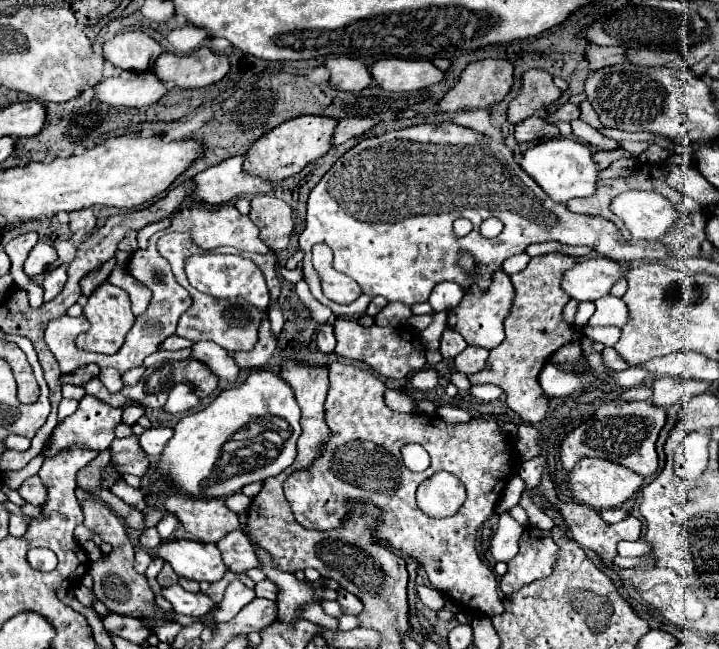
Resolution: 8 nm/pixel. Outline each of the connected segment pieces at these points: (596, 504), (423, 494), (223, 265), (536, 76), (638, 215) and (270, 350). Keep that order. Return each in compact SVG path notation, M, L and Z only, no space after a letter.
M581 459L567 475L567 483L569 489L573 493L573 497L597 511L603 509L611 509L611 507L619 507L623 505L643 483L643 477L637 475L635 471L621 467L617 463L611 463L607 459Z
M435 473L417 489L417 505L429 517L449 517L465 501L465 487L449 473Z
M203 253L203 255L189 257L185 263L185 271L187 271L189 283L201 293L207 293L213 297L243 297L259 309L265 309L269 305L269 289L265 285L265 277L251 259L239 257L239 255Z
M531 69L523 73L521 95L509 103L509 121L521 123L527 117L535 115L539 109L547 109L561 97L561 91L555 87L553 77L547 71Z
M627 191L611 201L611 211L625 223L633 239L653 241L675 223L675 207L659 193Z
M265 319L261 323L261 329L259 329L259 343L255 345L253 351L247 351L247 353L235 353L235 361L241 369L251 369L251 367L261 367L265 363L269 363L269 359L273 357L277 349L277 341L271 337L271 331L269 331L269 319Z

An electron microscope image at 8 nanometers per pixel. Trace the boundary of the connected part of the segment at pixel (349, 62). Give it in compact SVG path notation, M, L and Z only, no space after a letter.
M331 57L325 67L331 71L331 87L339 91L361 91L373 83L371 71L359 61L351 57Z

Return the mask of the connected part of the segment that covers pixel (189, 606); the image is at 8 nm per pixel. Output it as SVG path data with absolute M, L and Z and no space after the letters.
M171 585L161 589L161 595L169 601L178 614L201 617L215 607L215 603L203 593L189 593L181 585Z

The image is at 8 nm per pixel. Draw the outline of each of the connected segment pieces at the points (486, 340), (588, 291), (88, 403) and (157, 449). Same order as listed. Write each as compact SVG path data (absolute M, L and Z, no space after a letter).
M497 271L495 277L493 277L491 287L485 293L479 293L477 287L471 287L471 291L473 293L465 295L461 299L459 306L448 312L447 325L449 328L460 333L468 345L493 349L495 345L499 345L505 339L503 319L511 311L511 303L513 303L513 297L515 297L515 289L513 289L513 285L509 281L509 275L505 271Z
M591 257L577 261L563 273L561 287L575 301L595 301L609 293L611 285L625 277L627 269L621 269L617 261L605 257Z
M85 395L79 409L67 417L51 435L49 455L73 443L87 445L89 449L107 449L115 439L115 427L121 423L121 409L115 409L91 395Z
M151 427L139 437L139 443L141 443L145 453L149 453L151 457L157 457L157 455L161 455L161 451L165 449L165 445L169 443L171 437L173 437L173 429L169 429L169 427Z

